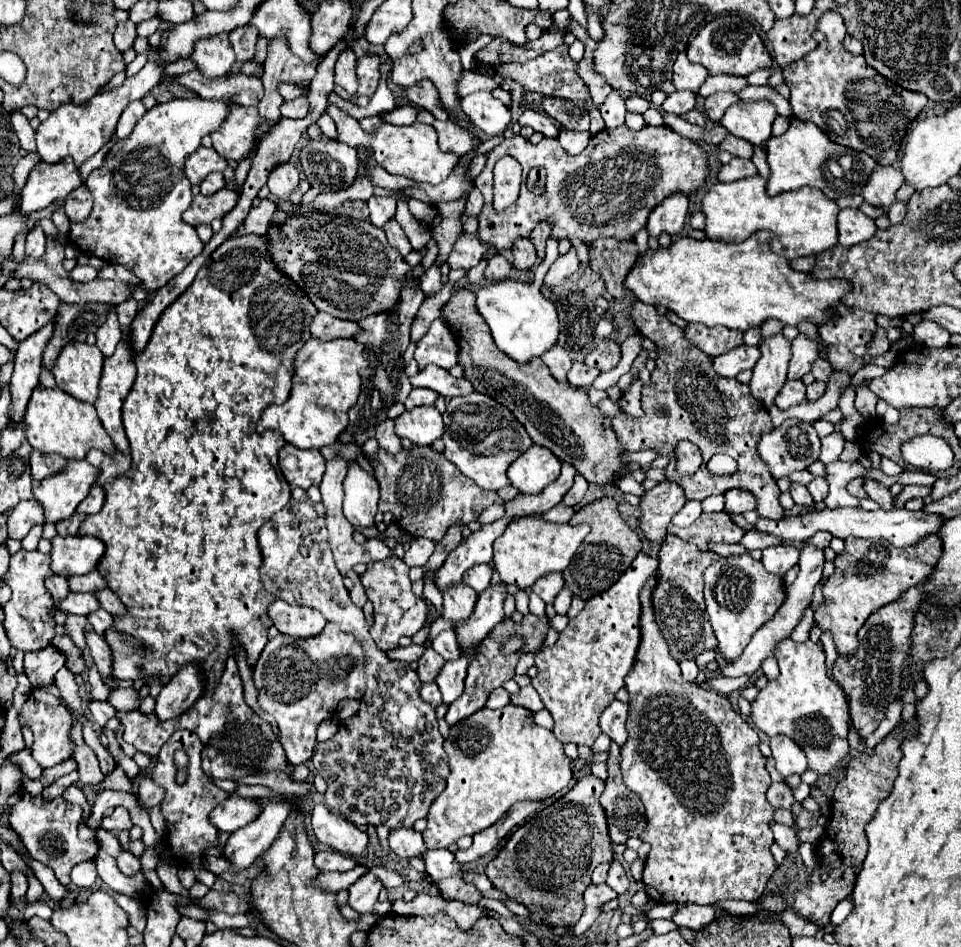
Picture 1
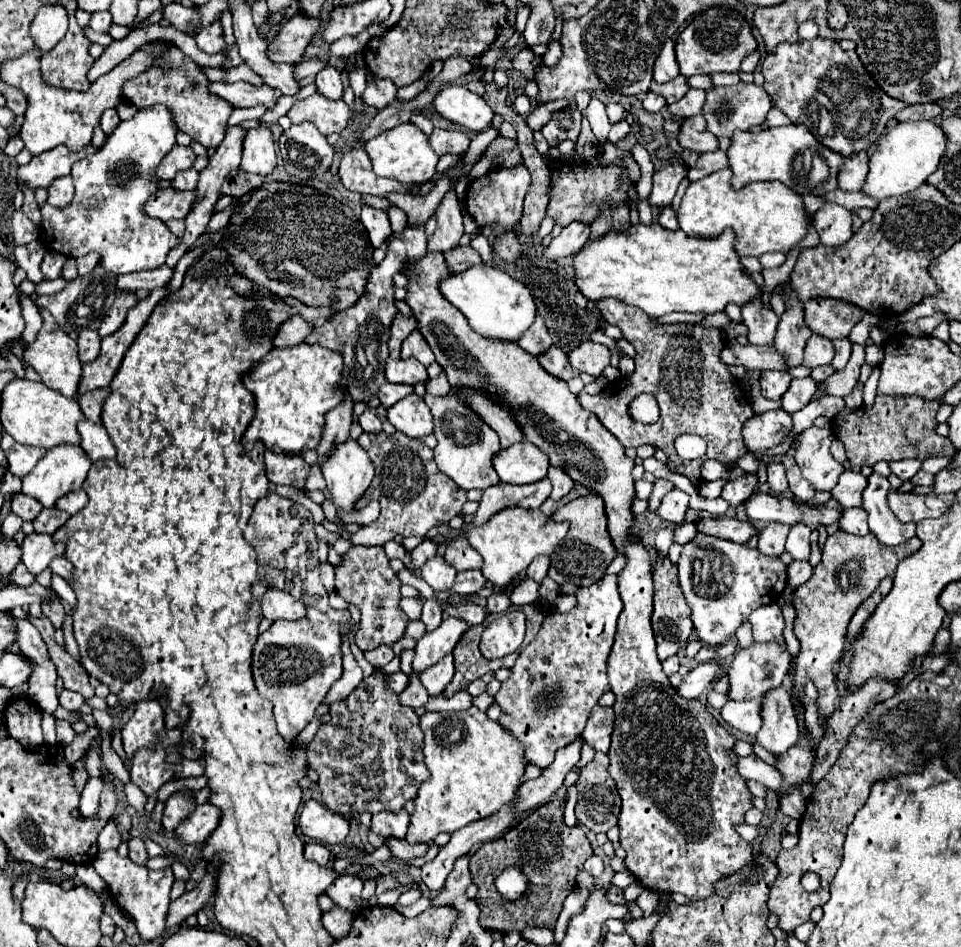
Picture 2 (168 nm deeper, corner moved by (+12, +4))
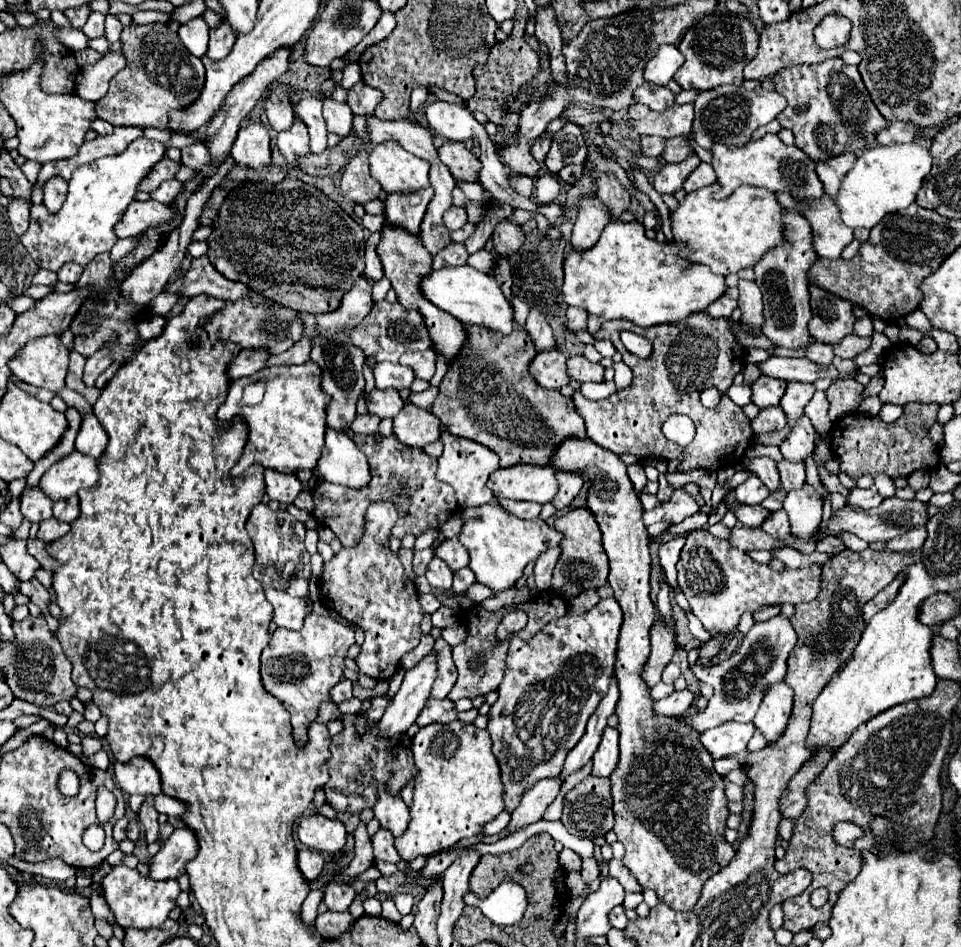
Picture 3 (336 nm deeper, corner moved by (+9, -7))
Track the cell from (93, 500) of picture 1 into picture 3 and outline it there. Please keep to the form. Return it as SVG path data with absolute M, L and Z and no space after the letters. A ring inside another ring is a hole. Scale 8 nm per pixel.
M71 496L67 500L57 500L53 504L53 516L63 522L73 522L79 516L79 498Z

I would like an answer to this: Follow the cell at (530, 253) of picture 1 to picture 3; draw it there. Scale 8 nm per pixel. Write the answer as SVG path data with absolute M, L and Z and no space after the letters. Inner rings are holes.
M501 220L495 228L493 228L493 248L497 256L509 256L513 252L517 252L525 240L521 226L509 222L509 220Z

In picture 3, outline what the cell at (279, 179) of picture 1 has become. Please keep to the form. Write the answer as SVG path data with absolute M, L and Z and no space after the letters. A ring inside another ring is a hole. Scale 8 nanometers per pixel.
M249 124L245 128L239 128L239 134L231 148L231 158L237 164L251 166L259 172L267 170L271 164L267 128L263 124Z

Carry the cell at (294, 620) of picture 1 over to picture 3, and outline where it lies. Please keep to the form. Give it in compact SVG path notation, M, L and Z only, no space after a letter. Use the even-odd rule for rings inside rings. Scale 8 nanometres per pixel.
M265 588L265 598L271 602L275 616L273 622L281 628L287 630L299 630L303 628L303 618L309 612L309 606L301 598L293 598L287 592L275 590L275 588Z

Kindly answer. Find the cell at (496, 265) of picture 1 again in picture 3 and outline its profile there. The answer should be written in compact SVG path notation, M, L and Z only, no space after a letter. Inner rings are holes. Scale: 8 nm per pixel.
M451 242L449 246L445 246L441 252L437 252L433 256L433 264L431 268L443 268L443 266L463 266L467 260L467 250L463 244L459 242Z

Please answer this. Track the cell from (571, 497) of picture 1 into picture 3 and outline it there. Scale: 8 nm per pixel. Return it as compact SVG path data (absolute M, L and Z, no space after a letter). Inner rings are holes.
M557 472L555 474L557 480L559 480L559 492L557 496L551 500L551 504L561 510L561 508L567 508L573 498L579 494L581 486L583 486L583 476L579 472Z

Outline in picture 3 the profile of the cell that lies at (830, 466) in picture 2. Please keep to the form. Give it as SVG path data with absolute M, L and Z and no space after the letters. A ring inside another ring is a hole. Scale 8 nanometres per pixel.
M801 414L793 430L787 434L787 438L779 446L783 458L805 460L809 454L813 454L813 436L815 436L815 428L811 420L807 418L807 414Z

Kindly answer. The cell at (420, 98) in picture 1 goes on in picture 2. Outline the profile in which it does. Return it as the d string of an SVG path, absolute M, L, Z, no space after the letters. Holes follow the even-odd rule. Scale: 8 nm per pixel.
M374 79L372 83L368 83L362 99L366 105L372 105L376 109L384 109L386 105L390 105L398 95L398 87L394 85L394 81L388 79Z

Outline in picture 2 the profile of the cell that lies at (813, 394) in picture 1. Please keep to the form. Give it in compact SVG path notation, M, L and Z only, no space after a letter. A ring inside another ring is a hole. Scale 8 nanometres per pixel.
M812 377L792 379L788 393L784 393L784 397L782 397L782 409L788 413L794 413L794 411L802 409L804 405L808 405L808 401L814 397L814 393L816 393L816 381Z

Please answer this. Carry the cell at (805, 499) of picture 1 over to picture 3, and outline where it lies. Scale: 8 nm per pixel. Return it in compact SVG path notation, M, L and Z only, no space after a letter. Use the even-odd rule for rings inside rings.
M769 456L753 458L753 460L743 460L743 464L745 464L751 472L755 472L755 474L761 478L761 482L763 482L771 492L775 492L777 486L781 484L781 482L779 482L779 472L777 472L777 468L775 468L775 462L773 462Z

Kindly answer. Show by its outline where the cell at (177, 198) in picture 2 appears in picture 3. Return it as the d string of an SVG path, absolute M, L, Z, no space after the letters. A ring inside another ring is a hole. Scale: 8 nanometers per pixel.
M155 200L133 202L127 206L119 224L115 224L115 234L117 234L117 238L139 236L147 228L159 226L173 218L175 218L175 210L169 208L167 204L159 204Z

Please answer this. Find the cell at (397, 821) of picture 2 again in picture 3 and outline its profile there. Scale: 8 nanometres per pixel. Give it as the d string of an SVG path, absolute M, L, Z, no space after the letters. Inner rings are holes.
M379 790L373 812L375 812L375 818L379 820L381 828L391 830L393 836L399 836L399 832L403 832L403 828L407 826L407 820L409 820L409 808L403 802L403 798L393 796L387 790Z

